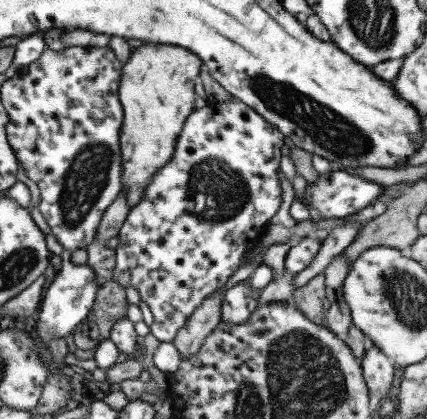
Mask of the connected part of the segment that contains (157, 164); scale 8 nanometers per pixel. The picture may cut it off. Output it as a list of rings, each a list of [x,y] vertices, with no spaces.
[[[153,43],[138,48],[126,64],[121,84],[121,100],[125,105],[125,126],[122,129],[121,143],[125,157],[124,190],[128,190],[128,200],[133,208],[144,202],[154,176],[168,166],[177,154],[178,140],[185,131],[190,116],[197,110],[196,80],[201,77],[204,63],[202,57],[189,48]]]

